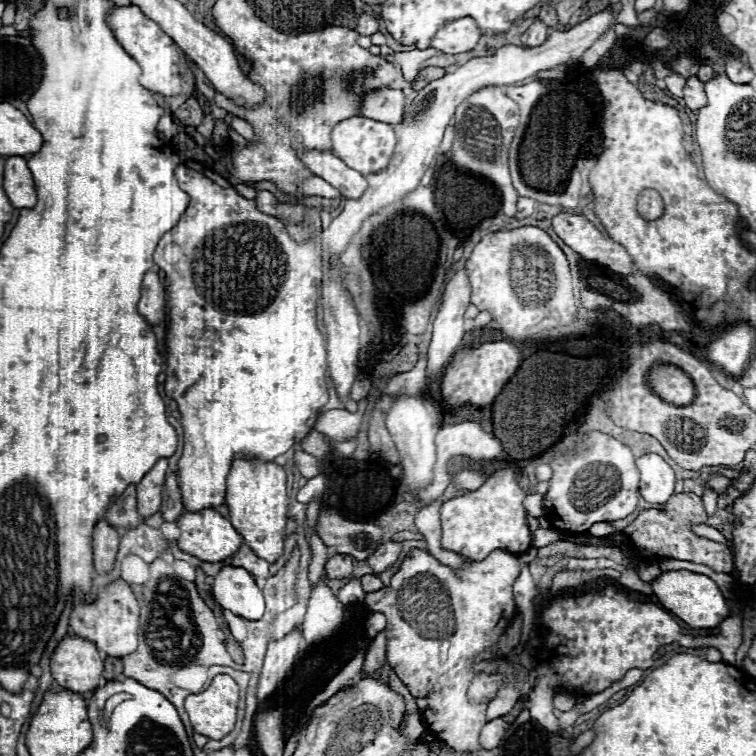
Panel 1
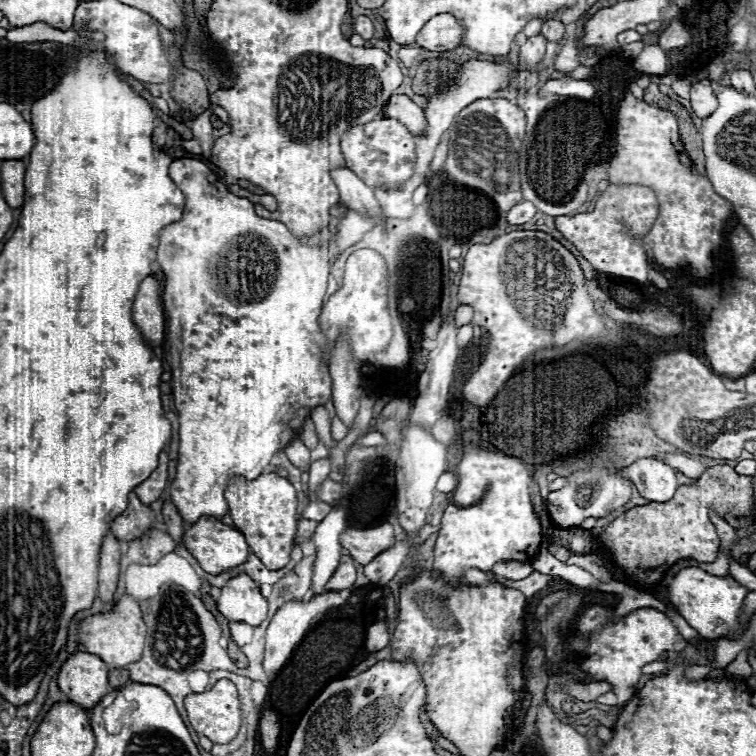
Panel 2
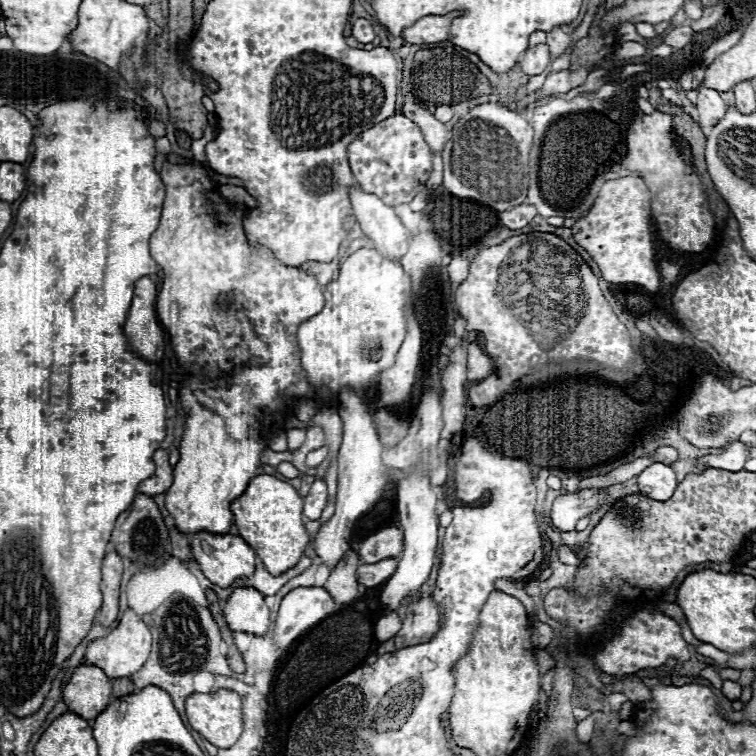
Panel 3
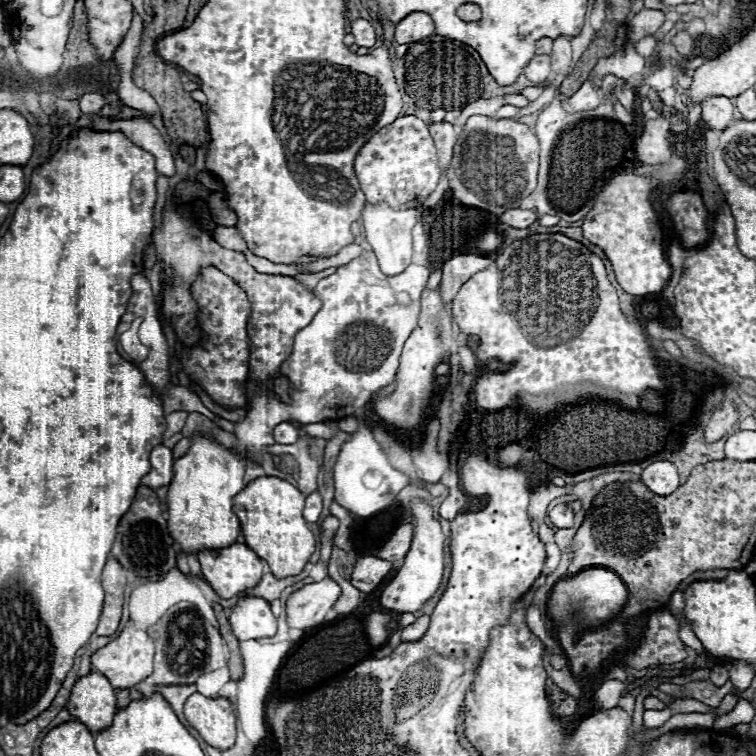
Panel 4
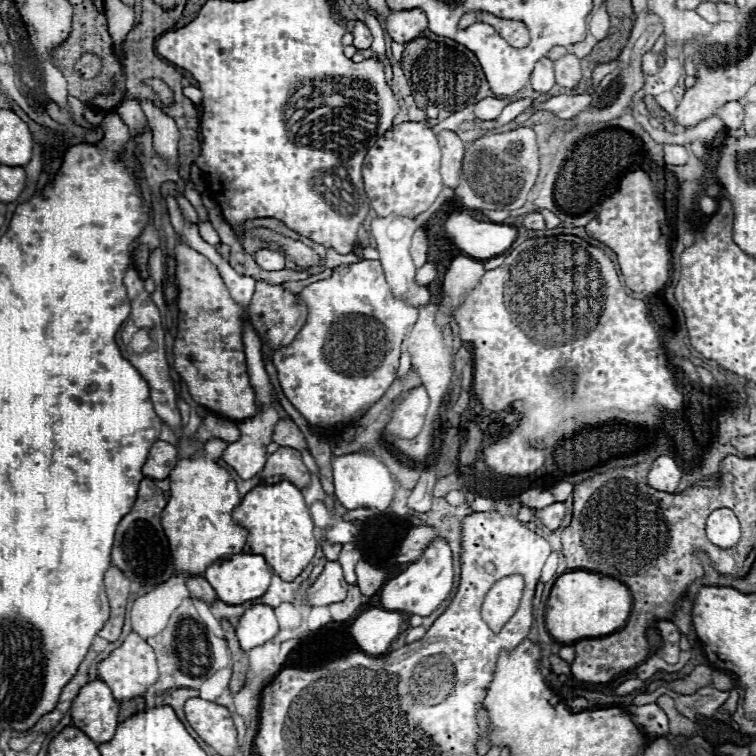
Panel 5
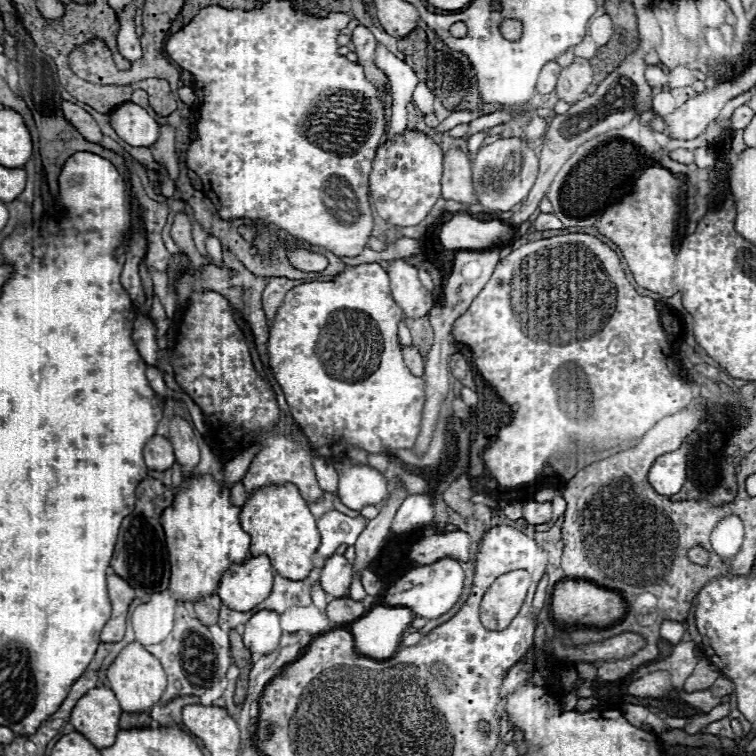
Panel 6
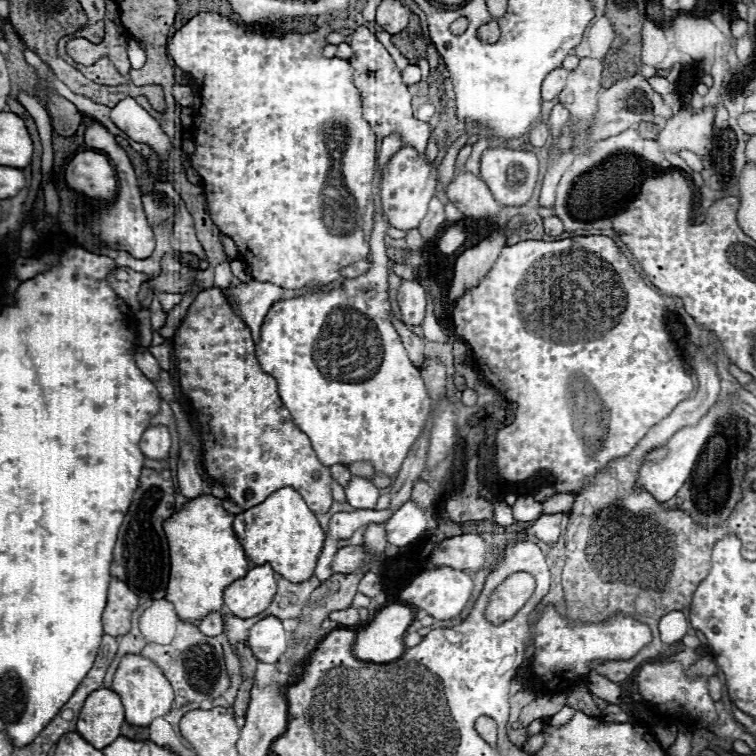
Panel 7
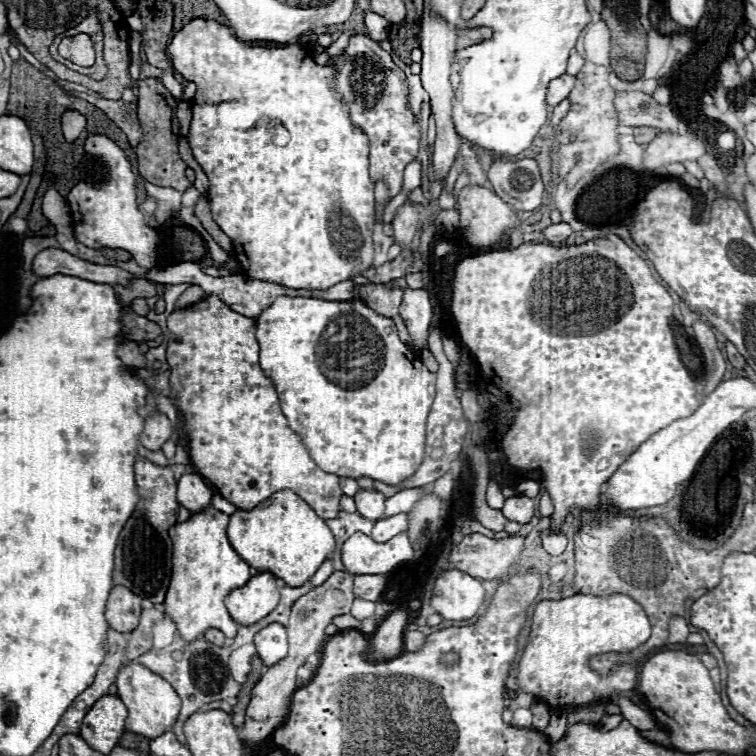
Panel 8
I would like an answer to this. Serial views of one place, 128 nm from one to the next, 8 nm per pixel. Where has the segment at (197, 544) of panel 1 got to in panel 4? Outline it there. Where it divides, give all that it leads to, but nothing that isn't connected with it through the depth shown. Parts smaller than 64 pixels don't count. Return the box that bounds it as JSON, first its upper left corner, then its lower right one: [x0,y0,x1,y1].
[198,544,264,600]

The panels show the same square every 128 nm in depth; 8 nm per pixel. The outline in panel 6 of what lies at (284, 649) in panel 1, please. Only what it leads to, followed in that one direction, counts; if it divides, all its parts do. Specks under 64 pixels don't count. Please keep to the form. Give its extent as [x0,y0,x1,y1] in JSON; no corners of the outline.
[320,554,352,598]

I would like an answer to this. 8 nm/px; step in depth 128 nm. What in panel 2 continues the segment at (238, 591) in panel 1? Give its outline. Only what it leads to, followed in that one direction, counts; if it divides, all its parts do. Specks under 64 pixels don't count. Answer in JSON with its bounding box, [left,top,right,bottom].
[218,574,268,626]

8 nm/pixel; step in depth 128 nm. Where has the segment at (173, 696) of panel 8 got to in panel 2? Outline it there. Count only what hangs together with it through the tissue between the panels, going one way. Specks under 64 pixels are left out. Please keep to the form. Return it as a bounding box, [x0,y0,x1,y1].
[80,594,146,668]

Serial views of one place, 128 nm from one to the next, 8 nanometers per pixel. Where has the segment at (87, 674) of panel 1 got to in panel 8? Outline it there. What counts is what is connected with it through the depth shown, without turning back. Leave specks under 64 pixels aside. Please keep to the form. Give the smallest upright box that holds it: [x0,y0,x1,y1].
[80,696,126,754]

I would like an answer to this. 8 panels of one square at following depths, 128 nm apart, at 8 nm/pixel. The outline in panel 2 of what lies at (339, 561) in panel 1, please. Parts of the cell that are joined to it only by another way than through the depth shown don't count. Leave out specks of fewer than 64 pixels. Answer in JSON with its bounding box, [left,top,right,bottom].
[326,555,356,592]

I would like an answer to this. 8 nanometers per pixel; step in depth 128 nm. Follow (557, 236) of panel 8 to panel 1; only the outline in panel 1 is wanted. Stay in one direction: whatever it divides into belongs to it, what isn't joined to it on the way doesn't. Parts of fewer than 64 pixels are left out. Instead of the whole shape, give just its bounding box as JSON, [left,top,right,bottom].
[516,198,536,220]

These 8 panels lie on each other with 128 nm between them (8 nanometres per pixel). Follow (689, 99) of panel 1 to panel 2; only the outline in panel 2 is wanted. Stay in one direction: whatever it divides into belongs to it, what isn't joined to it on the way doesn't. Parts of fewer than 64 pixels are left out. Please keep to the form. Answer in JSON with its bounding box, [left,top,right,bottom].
[690,80,718,120]

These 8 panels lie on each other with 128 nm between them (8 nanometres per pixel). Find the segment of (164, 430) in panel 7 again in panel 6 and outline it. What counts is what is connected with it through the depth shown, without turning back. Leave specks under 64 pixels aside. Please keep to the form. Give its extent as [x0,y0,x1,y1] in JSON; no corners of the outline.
[144,434,176,472]

